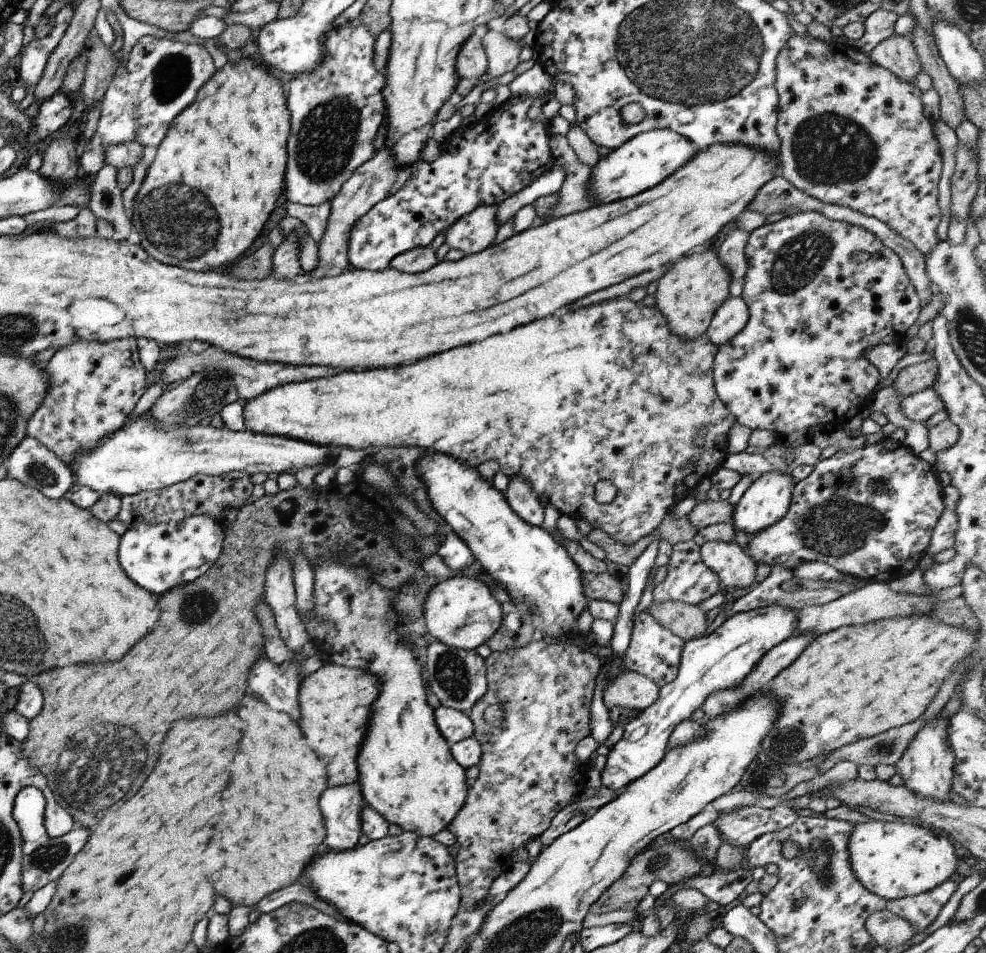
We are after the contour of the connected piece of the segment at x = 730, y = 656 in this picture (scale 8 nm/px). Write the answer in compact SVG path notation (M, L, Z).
M773 604L733 613L718 622L711 634L684 641L676 677L660 687L655 702L624 724L622 737L609 748L604 767L599 772L602 789L609 791L625 787L657 766L666 753L671 731L683 719L689 719L708 694L739 684L772 646L792 636L796 627L796 610Z

